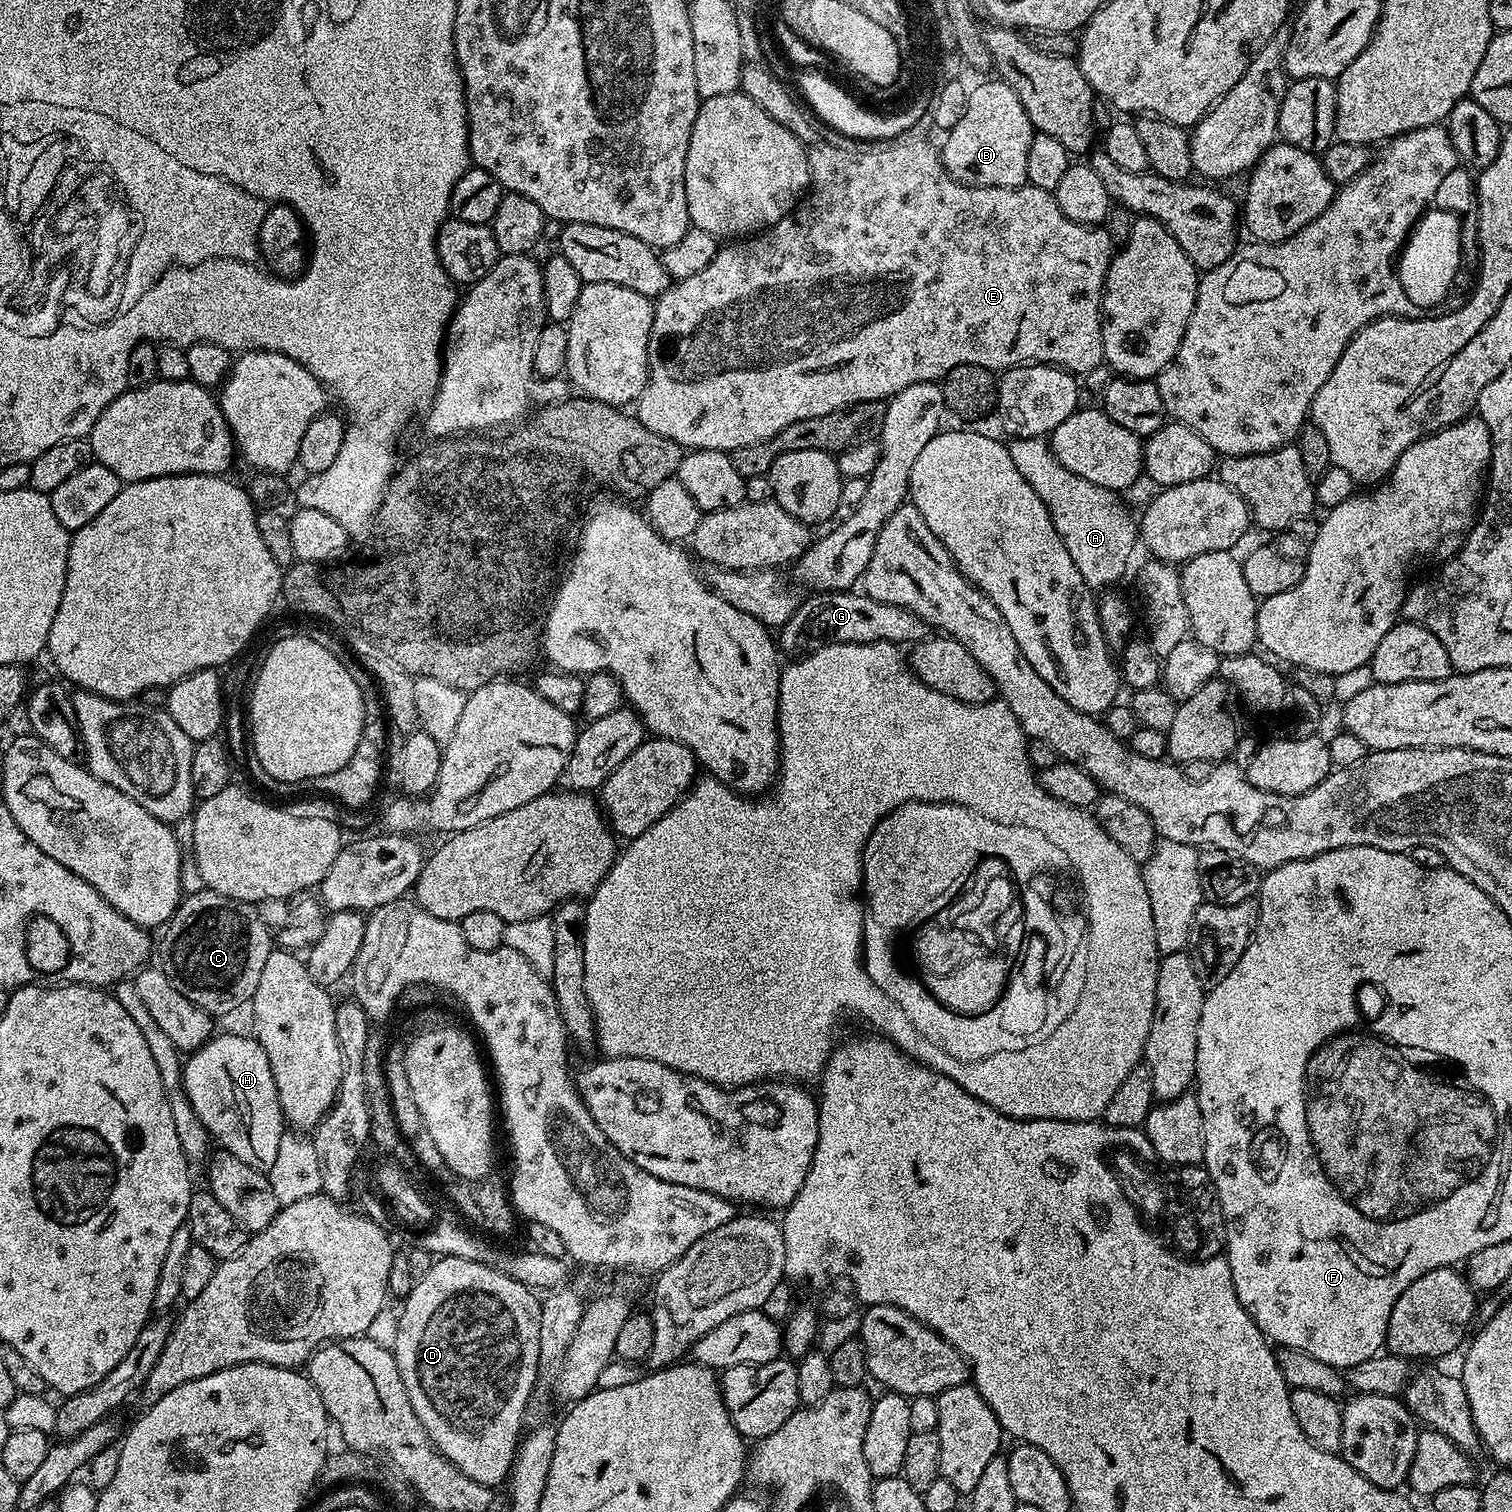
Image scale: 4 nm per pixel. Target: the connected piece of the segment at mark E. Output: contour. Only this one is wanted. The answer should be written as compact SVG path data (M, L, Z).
M900 138L895 142L885 143L883 146L864 146L861 147L864 148L861 152L855 152L852 148L835 148L834 145L823 144L823 142L811 145L808 148L810 187L800 203L788 215L783 216L773 228L766 228L755 236L725 243L701 273L673 283L664 293L655 297L652 309L652 330L648 339L648 385L644 387L643 394L634 404L634 415L636 419L642 422L642 426L646 426L646 430L654 430L654 434L662 434L666 438L670 438L685 450L701 448L702 450L731 454L736 448L750 446L751 444L762 444L764 441L774 438L782 429L790 426L790 422L802 422L802 418L814 418L822 414L830 414L834 410L844 408L847 404L857 404L867 400L884 402L902 390L906 390L906 386L911 384L927 384L939 381L950 370L954 370L954 366L973 364L993 370L1005 370L1016 365L1050 364L1054 367L1063 368L1068 373L1081 374L1080 372L1092 372L1099 364L1105 363L1104 343L1100 329L1102 301L1104 299L1104 279L1114 255L1112 236L1107 232L1107 227L1079 224L1070 218L1066 218L1066 214L1062 214L1053 193L1036 188L1030 183L1023 184L1020 188L975 188L969 184L958 182L944 169L944 161L937 145L935 148L934 145L927 144L924 140L908 139L910 138Z

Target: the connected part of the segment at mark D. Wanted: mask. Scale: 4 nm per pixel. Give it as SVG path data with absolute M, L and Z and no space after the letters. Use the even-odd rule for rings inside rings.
M445 1255L443 1258L433 1259L430 1270L426 1270L424 1276L419 1277L413 1283L408 1296L403 1297L404 1309L399 1309L398 1340L394 1349L394 1355L398 1362L398 1374L402 1374L402 1382L406 1386L406 1394L410 1398L410 1406L418 1418L418 1422L424 1424L426 1434L432 1440L432 1446L462 1474L474 1478L474 1482L489 1486L502 1485L509 1479L512 1464L515 1462L518 1445L522 1439L520 1427L525 1427L528 1405L533 1399L532 1391L536 1388L538 1373L540 1371L540 1359L538 1358L538 1326L540 1325L541 1301L536 1298L537 1293L527 1288L522 1282L514 1282L506 1274L498 1274L478 1262L463 1260L457 1256Z

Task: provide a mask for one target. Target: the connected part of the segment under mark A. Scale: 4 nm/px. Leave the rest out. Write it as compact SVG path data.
M1043 437L1015 438L1008 444L1008 453L1022 478L1030 483L1034 492L1042 498L1043 504L1052 516L1055 529L1062 538L1063 545L1066 546L1074 566L1078 568L1078 572L1082 574L1088 586L1098 588L1116 581L1125 572L1134 546L1138 544L1137 523L1126 512L1119 501L1120 498L1108 488L1094 486L1086 478L1080 478L1073 471L1067 470L1066 466L1058 462L1056 455L1052 453L1051 445Z

